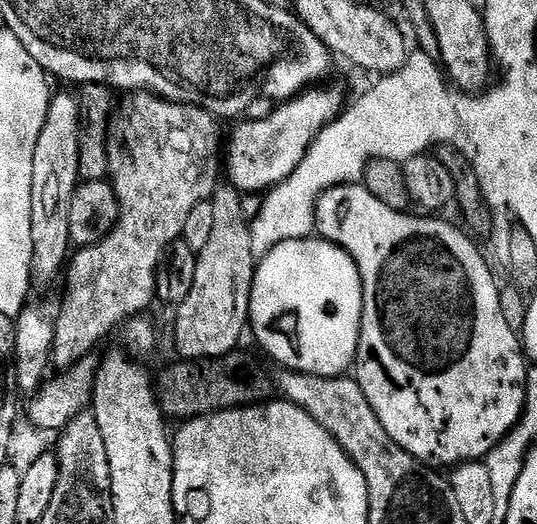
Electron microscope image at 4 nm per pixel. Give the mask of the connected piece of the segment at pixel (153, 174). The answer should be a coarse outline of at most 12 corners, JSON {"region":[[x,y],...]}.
{"region":[[134,91],[105,149],[107,238],[72,253],[54,369],[155,304],[157,267],[218,191],[206,108]]}

